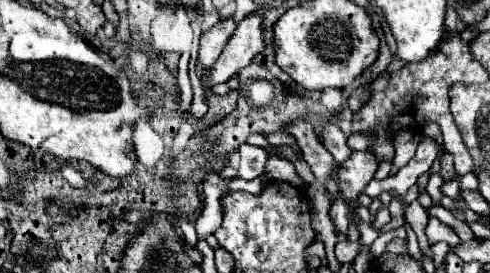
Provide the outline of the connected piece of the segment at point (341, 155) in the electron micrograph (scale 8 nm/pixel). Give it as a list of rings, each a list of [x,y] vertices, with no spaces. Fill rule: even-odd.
[[[335,123],[325,127],[325,131],[323,131],[323,145],[333,155],[333,159],[337,163],[345,163],[349,159],[349,155],[353,153],[353,149],[347,145],[347,135]]]

